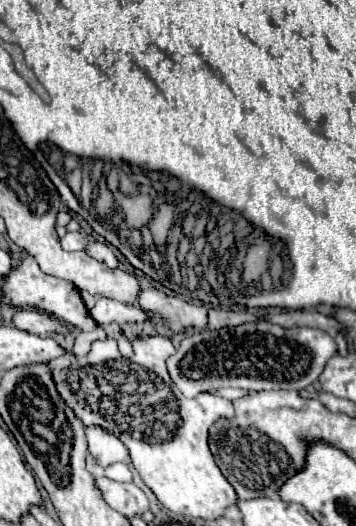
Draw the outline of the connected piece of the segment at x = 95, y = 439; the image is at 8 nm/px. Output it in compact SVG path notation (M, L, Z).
M88 426L86 428L86 438L88 438L90 454L102 466L128 460L128 448L114 434L110 434L108 430L104 430L100 426Z

